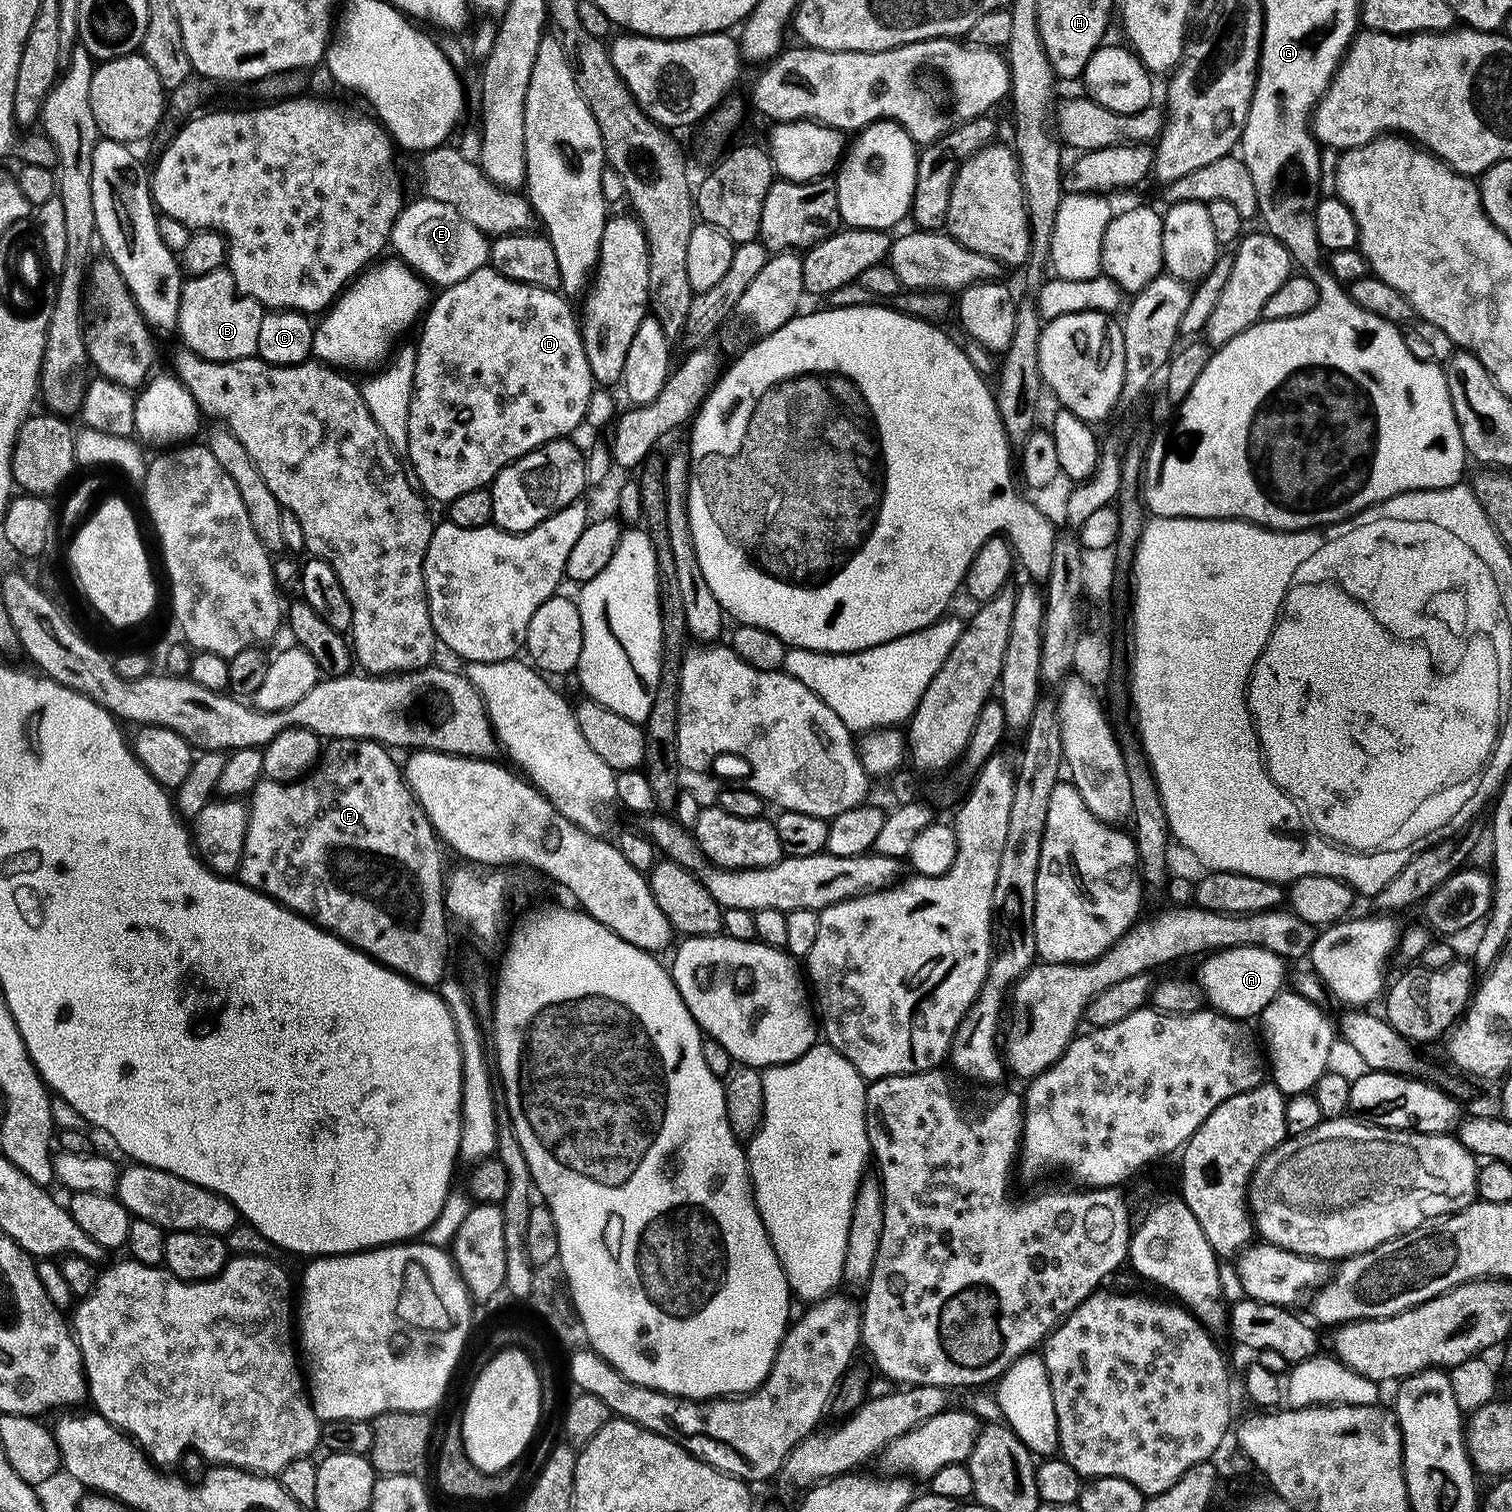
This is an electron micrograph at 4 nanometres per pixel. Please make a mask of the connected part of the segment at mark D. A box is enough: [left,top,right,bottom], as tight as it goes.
[407,266,594,502]

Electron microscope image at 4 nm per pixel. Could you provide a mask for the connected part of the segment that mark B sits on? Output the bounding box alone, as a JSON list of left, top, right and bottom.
[176,270,265,360]

